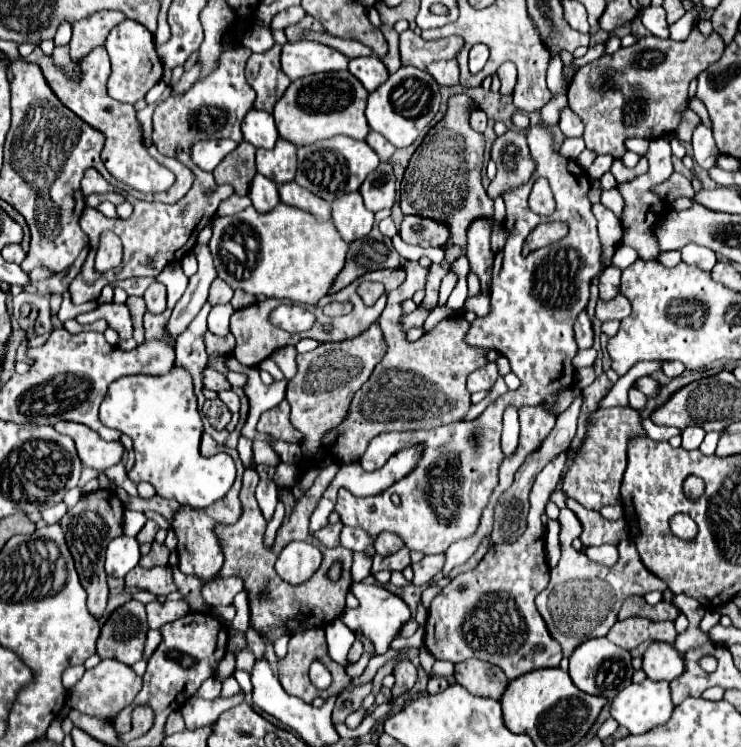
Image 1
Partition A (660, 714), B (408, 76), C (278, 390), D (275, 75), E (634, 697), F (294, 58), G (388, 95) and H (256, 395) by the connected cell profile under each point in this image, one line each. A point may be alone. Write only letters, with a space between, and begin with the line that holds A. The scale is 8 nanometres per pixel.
A E
B G
C H
D
F

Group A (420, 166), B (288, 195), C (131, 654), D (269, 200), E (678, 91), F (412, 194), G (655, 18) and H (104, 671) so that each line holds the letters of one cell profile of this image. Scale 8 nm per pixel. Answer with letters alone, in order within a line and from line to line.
A F
B
C
D
E
G
H

